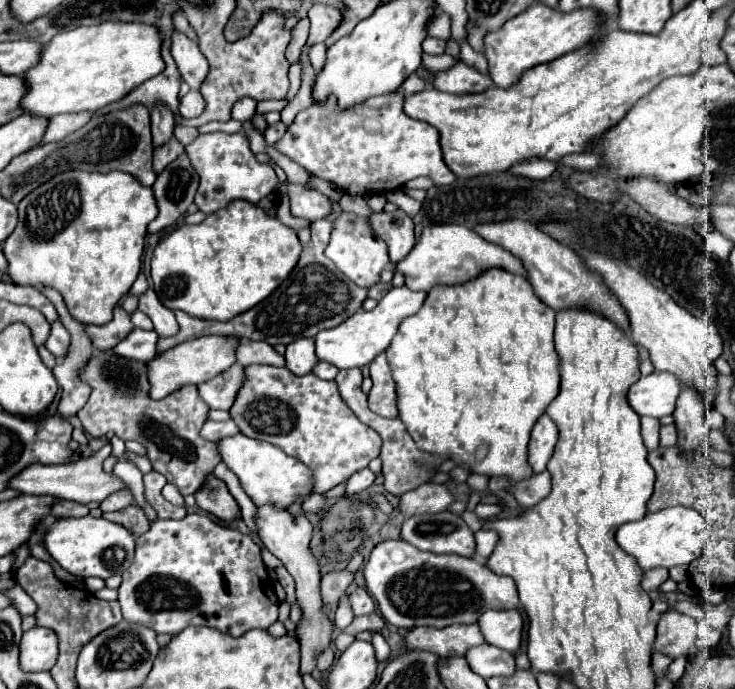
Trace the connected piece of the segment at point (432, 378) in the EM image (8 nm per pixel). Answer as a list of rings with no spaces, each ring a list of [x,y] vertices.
[[[490,267],[482,275],[460,283],[460,285],[438,285],[428,291],[426,301],[418,313],[402,321],[398,333],[394,335],[390,347],[388,347],[388,363],[394,373],[396,381],[396,391],[398,391],[398,409],[400,409],[400,419],[408,427],[408,433],[412,439],[420,445],[422,451],[436,453],[436,455],[446,455],[450,459],[458,459],[466,465],[472,467],[474,473],[484,473],[484,475],[506,475],[514,481],[526,479],[532,475],[532,469],[526,461],[526,445],[530,439],[530,431],[534,423],[544,415],[546,407],[554,401],[560,389],[560,359],[554,347],[554,315],[556,311],[546,307],[534,293],[530,281],[524,275],[514,275],[506,269],[500,267]]]

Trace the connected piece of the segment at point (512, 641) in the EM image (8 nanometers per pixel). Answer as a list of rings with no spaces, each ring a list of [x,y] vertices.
[[[518,609],[512,611],[484,611],[478,619],[486,641],[498,649],[516,653],[522,641],[524,619]]]

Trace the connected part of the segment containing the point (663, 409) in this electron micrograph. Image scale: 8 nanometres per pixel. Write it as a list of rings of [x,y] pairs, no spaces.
[[[654,371],[652,375],[640,377],[640,381],[630,387],[628,403],[640,417],[648,415],[660,419],[674,413],[678,393],[680,381],[676,375]]]

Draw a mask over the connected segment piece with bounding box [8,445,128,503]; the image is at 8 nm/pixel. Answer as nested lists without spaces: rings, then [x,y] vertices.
[[[106,445],[104,449],[100,449],[98,453],[86,457],[86,459],[78,459],[74,463],[66,463],[66,465],[30,465],[26,467],[20,475],[16,475],[8,487],[24,493],[24,495],[50,495],[50,497],[58,497],[58,499],[68,499],[68,501],[76,501],[76,503],[100,503],[104,501],[108,495],[118,493],[120,489],[128,489],[128,485],[116,477],[114,473],[106,473],[102,463],[110,453],[110,445]]]

